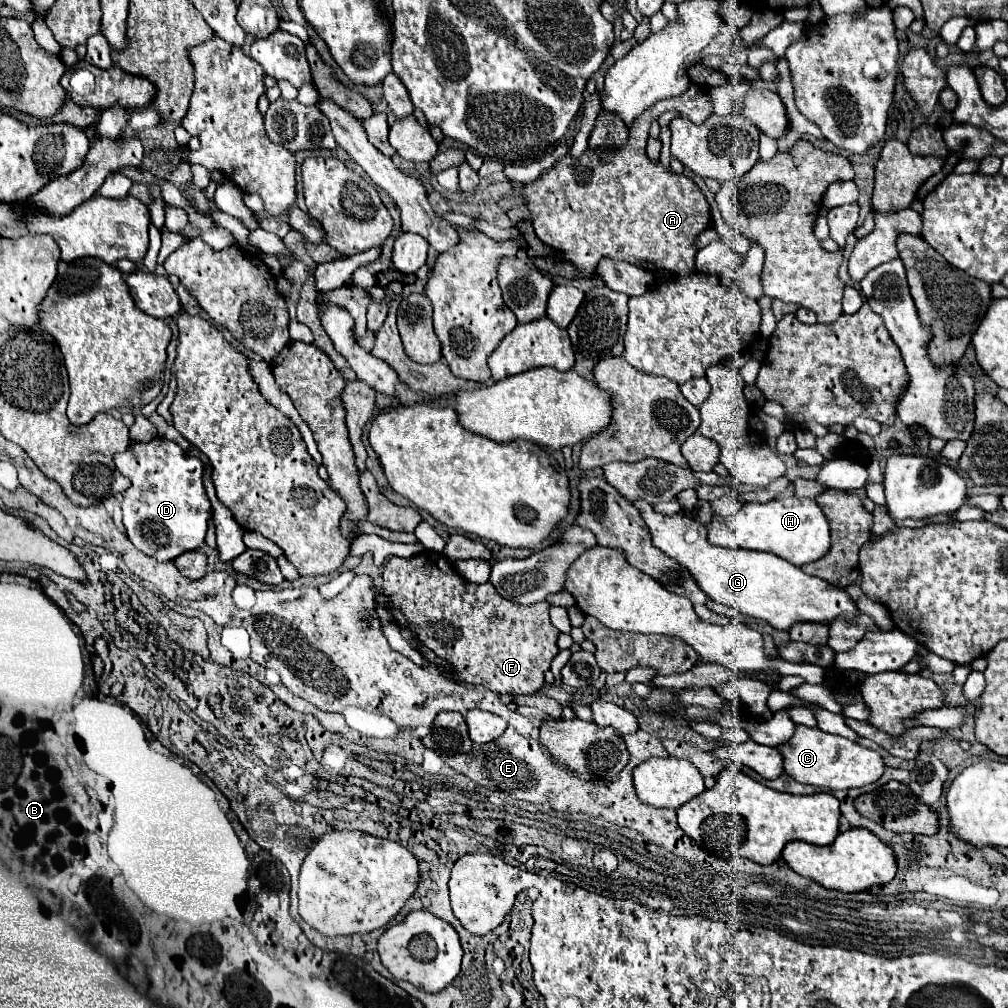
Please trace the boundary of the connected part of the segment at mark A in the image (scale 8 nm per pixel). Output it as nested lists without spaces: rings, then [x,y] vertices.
[[[691,83],[683,95],[659,101],[655,103],[655,107],[639,115],[639,119],[635,119],[635,123],[629,127],[629,143],[621,151],[587,149],[579,157],[579,161],[567,155],[559,159],[553,169],[545,171],[537,181],[527,183],[523,187],[523,197],[533,215],[533,229],[537,237],[545,245],[563,251],[565,257],[571,263],[575,263],[585,277],[593,275],[601,257],[611,257],[633,265],[643,265],[645,261],[651,261],[675,275],[687,275],[695,271],[697,249],[693,247],[693,239],[711,223],[709,203],[693,181],[669,181],[669,173],[661,165],[651,165],[651,161],[645,155],[651,123],[671,109],[677,111],[681,117],[687,117],[695,125],[703,125],[703,121],[707,121],[707,117],[713,115],[709,91],[697,83]]]

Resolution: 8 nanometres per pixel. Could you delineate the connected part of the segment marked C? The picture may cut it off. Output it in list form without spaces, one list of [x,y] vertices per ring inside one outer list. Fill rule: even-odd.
[[[795,725],[793,737],[787,743],[779,745],[777,751],[781,751],[783,755],[783,771],[789,777],[797,779],[799,783],[809,783],[827,789],[851,789],[869,785],[883,775],[885,767],[877,751],[861,747],[859,743],[849,741],[845,737],[829,735],[819,727]]]

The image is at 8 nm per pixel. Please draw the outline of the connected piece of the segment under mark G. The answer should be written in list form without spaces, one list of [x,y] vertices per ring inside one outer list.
[[[642,499],[636,500],[634,505],[639,507],[641,515],[645,517],[655,547],[687,567],[699,587],[703,587],[703,591],[717,603],[729,605],[749,617],[763,619],[779,631],[787,631],[793,623],[801,621],[829,625],[837,617],[845,617],[847,621],[851,621],[859,615],[855,601],[847,595],[843,587],[833,587],[823,579],[815,579],[813,575],[803,573],[799,567],[771,553],[715,547],[707,541],[705,527],[697,523],[691,515],[675,513],[671,517],[665,517],[655,513],[651,505]]]

